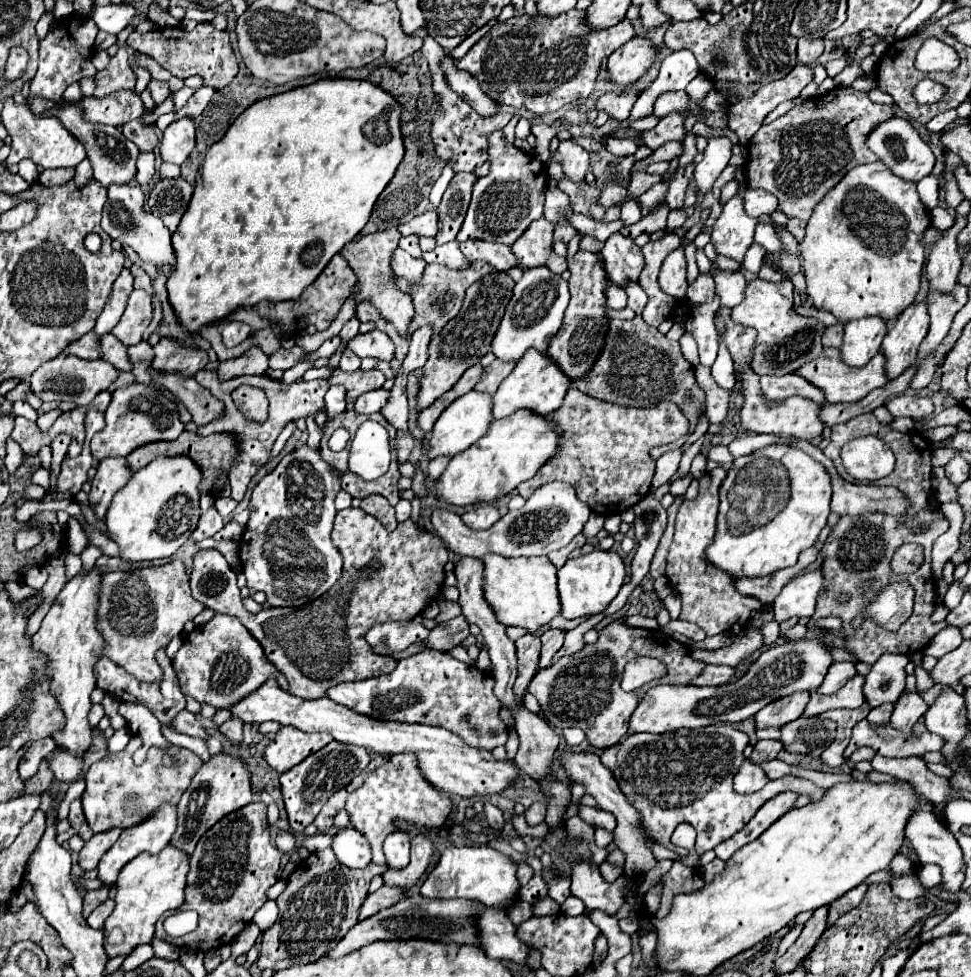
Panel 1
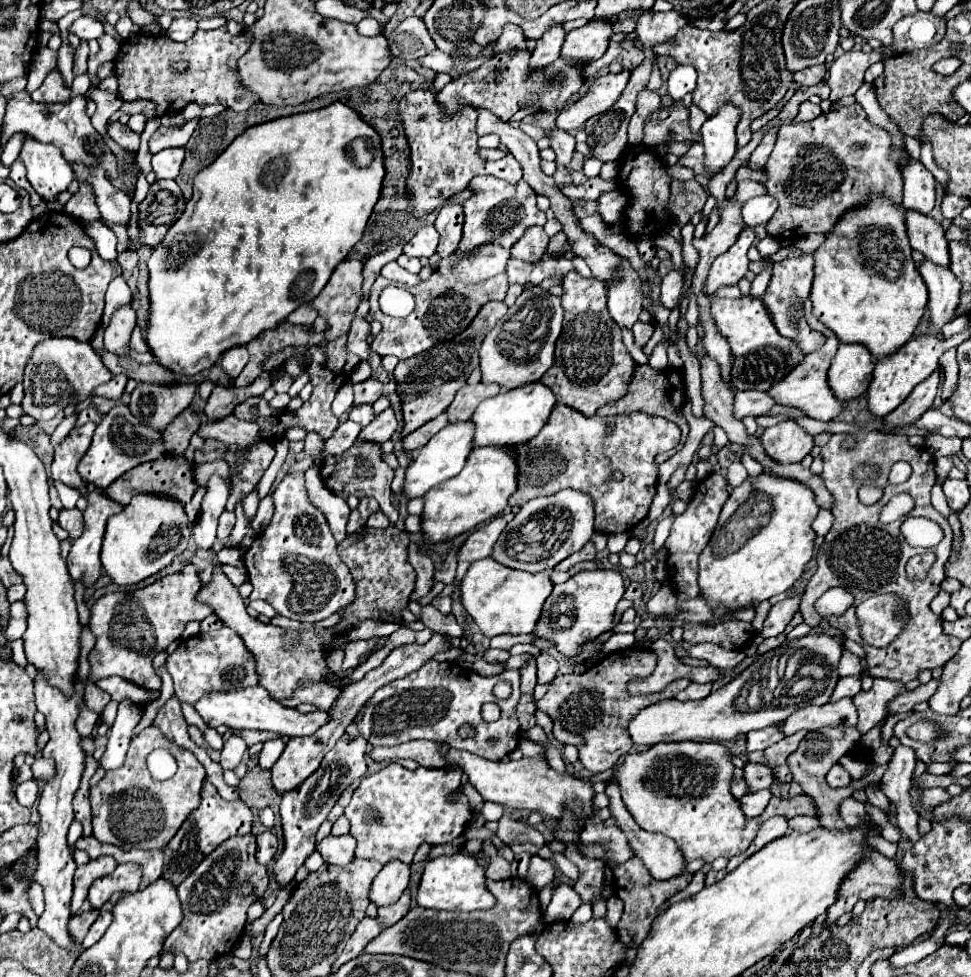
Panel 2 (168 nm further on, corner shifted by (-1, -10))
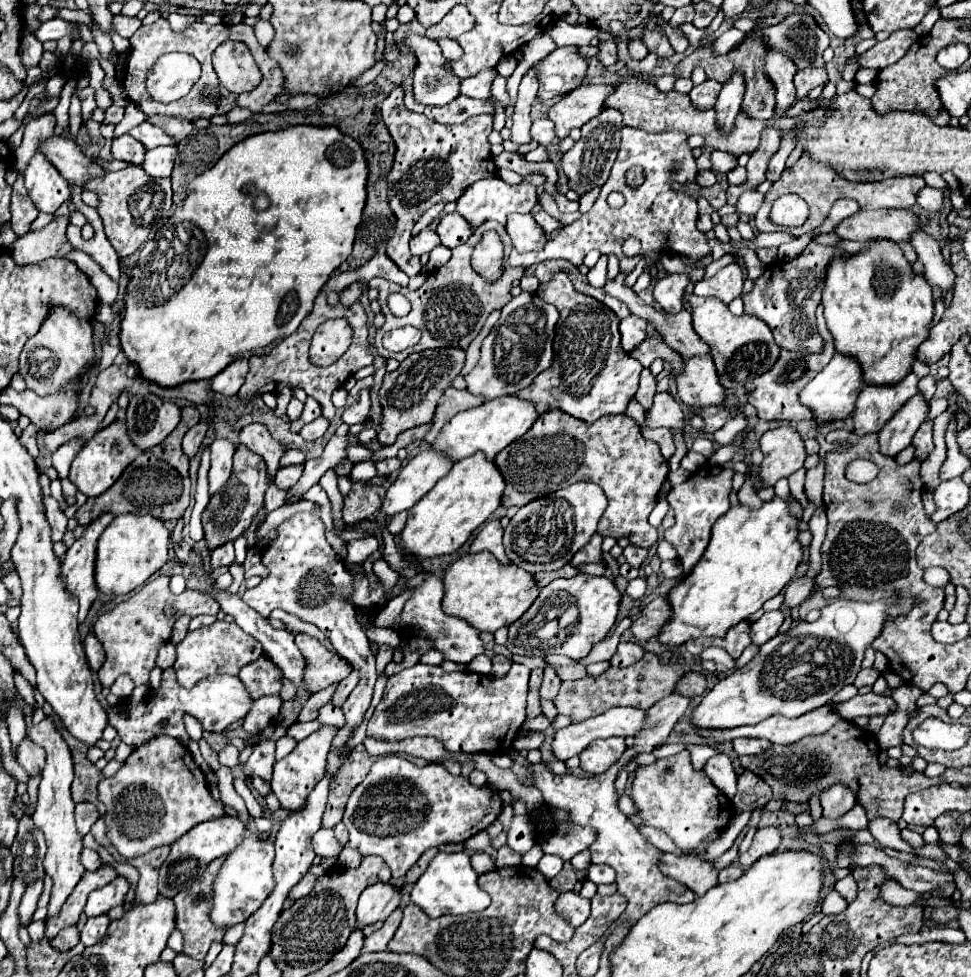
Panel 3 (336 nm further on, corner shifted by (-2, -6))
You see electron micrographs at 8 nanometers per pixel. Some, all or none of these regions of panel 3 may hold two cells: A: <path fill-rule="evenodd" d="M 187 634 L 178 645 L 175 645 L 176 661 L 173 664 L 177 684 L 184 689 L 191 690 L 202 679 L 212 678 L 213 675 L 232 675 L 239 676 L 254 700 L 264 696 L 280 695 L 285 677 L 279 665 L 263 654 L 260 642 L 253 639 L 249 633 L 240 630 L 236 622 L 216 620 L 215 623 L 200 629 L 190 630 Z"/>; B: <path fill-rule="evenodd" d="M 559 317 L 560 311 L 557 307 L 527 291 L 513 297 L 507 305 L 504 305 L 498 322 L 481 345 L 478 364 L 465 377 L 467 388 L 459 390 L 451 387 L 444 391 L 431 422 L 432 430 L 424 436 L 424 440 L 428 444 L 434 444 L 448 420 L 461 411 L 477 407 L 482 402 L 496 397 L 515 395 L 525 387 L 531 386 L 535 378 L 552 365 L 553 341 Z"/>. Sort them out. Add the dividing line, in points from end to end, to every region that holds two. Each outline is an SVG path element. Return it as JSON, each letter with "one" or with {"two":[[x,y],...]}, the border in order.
{"A":{"two":[[263,654],[249,662],[239,672],[239,675]]},"B":{"two":[[466,390],[479,394],[485,400]]}}

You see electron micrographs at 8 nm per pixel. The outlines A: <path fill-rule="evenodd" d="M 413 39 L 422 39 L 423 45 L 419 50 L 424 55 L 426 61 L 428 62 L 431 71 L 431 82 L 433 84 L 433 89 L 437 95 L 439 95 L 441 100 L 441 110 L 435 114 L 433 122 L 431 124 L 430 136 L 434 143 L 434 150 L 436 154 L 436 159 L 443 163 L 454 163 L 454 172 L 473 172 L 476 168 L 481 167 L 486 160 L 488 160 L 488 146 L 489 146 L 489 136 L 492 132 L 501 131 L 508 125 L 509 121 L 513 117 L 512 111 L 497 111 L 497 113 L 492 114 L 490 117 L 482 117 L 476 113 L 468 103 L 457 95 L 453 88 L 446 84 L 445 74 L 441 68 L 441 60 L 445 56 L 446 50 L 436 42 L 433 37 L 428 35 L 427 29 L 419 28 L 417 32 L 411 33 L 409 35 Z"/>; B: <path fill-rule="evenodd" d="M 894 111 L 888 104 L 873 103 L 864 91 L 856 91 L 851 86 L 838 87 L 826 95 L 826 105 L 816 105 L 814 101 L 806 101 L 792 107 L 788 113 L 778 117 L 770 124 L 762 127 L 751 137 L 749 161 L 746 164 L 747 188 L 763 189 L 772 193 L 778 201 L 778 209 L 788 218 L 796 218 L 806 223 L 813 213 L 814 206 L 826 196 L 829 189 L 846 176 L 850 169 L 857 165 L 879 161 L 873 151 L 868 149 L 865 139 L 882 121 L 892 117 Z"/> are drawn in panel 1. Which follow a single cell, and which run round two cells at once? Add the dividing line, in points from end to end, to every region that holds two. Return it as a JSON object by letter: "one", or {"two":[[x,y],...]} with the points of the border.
{"A":"one","B":"one"}

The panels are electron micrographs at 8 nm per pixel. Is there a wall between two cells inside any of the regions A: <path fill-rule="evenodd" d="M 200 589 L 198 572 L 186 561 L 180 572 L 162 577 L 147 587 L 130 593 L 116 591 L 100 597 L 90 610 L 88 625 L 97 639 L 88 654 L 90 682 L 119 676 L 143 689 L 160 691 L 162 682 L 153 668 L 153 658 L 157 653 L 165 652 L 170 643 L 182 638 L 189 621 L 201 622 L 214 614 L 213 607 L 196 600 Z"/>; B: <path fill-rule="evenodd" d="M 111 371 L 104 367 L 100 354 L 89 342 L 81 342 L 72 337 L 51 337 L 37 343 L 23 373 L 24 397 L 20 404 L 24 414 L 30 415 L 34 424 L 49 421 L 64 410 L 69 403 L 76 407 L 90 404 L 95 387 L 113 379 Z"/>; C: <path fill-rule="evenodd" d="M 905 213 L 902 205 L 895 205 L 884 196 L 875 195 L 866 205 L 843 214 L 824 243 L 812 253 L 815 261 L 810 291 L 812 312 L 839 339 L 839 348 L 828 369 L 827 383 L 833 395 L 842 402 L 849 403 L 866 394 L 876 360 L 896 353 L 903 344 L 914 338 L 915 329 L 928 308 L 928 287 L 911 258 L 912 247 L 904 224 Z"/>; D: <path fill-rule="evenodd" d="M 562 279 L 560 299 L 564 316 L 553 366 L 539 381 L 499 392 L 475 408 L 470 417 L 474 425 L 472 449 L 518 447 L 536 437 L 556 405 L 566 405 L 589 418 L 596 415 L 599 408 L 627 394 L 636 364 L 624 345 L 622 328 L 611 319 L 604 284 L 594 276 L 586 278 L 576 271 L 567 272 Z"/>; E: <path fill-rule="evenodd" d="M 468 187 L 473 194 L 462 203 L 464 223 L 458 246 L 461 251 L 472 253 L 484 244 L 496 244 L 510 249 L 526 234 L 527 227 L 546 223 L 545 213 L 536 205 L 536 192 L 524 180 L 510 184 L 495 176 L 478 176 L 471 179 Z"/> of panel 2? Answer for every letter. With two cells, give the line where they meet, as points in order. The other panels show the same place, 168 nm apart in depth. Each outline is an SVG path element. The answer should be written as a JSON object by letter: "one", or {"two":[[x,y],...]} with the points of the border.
{"A":"one","B":"one","C":{"two":[[840,343],[859,343],[876,359]]},"D":{"two":[[538,381],[542,382],[552,392],[556,404]]},"E":"one"}

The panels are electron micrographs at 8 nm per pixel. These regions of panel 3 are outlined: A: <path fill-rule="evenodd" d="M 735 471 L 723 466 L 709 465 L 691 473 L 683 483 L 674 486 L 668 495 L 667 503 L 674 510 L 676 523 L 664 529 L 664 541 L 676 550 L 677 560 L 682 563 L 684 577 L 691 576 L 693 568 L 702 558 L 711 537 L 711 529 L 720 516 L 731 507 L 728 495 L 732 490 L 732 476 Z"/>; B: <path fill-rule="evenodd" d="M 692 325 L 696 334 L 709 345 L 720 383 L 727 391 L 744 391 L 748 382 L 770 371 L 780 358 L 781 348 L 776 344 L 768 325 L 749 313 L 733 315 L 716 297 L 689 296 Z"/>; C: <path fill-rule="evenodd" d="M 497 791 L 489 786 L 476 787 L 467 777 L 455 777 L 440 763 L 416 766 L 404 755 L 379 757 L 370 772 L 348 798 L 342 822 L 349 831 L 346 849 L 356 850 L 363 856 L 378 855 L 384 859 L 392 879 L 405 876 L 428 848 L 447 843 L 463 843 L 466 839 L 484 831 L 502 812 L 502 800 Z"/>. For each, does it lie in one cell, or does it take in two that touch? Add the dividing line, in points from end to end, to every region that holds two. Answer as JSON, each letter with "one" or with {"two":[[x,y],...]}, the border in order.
{"A":"one","B":"one","C":"one"}

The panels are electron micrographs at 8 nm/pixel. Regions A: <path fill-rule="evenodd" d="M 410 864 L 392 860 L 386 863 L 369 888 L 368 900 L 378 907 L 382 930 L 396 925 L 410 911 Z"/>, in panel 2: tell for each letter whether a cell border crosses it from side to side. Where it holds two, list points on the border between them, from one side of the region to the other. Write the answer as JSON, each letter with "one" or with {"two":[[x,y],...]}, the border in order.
{"A":{"two":[[408,886],[397,900],[390,905],[378,908]]}}

